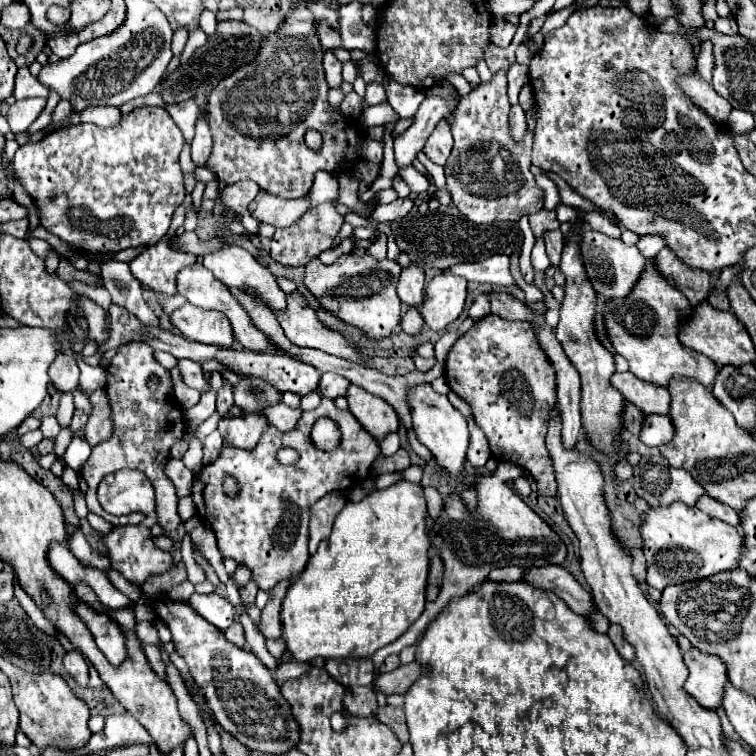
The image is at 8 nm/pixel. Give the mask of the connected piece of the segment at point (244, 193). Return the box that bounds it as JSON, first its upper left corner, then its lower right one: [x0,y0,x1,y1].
[220,180,260,224]

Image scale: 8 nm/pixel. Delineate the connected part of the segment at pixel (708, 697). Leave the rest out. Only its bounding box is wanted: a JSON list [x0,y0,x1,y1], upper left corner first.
[682,648,728,710]

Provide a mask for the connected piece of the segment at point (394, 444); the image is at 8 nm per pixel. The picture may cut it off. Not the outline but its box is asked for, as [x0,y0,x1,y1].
[378,432,400,456]

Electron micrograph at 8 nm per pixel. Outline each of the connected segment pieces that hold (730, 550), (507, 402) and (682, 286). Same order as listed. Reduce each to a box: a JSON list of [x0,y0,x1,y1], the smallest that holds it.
[[640,502,744,590],[446,314,556,496],[654,248,710,306]]

